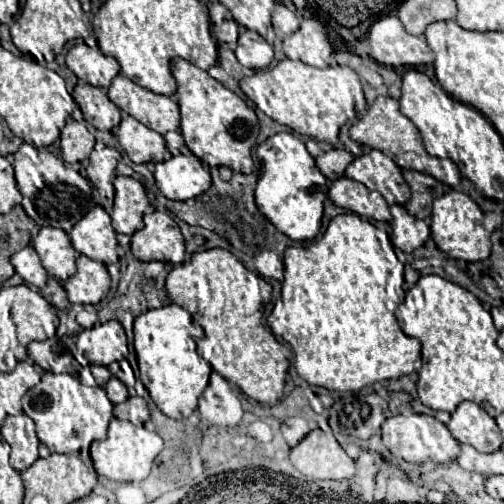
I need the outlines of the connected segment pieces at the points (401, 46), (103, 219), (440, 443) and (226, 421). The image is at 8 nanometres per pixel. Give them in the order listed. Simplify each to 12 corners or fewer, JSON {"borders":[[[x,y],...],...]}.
{"borders":[[[397,16],[369,28],[371,58],[391,68],[431,64],[425,38]],[[101,206],[73,226],[77,252],[117,262],[117,236]],[[399,414],[383,446],[413,464],[453,462],[461,446],[433,416]],[[217,372],[199,398],[203,420],[237,426],[243,408]]]}

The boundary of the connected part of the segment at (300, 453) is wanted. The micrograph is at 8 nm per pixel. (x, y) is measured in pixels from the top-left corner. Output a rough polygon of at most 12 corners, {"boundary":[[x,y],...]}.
{"boundary":[[313,430],[289,454],[311,480],[349,480],[355,462]]}

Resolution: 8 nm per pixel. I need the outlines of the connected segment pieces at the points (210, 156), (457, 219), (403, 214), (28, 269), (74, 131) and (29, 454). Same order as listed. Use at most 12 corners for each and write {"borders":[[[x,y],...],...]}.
{"borders":[[[173,58],[187,148],[251,174],[253,108]],[[465,192],[433,202],[431,238],[465,262],[491,254],[481,208]],[[399,204],[391,206],[391,240],[413,252],[429,238],[429,226]],[[33,246],[11,256],[15,272],[43,288],[47,272]],[[73,118],[61,130],[67,164],[83,162],[95,146],[93,134]],[[7,416],[1,426],[11,466],[21,472],[39,458],[29,416]]]}

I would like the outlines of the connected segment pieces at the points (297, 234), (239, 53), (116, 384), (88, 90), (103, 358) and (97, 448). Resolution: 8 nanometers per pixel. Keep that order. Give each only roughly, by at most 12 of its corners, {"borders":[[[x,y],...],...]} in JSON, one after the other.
{"borders":[[[267,138],[255,202],[291,240],[321,228],[327,178],[301,138]],[[257,32],[239,34],[235,56],[241,66],[261,70],[273,46]],[[115,376],[105,384],[113,404],[127,400],[127,386]],[[77,84],[73,98],[97,130],[113,130],[121,110],[105,90]],[[117,320],[83,330],[73,353],[79,364],[109,366],[128,355]],[[113,418],[91,444],[99,476],[141,482],[163,448],[157,432]]]}

